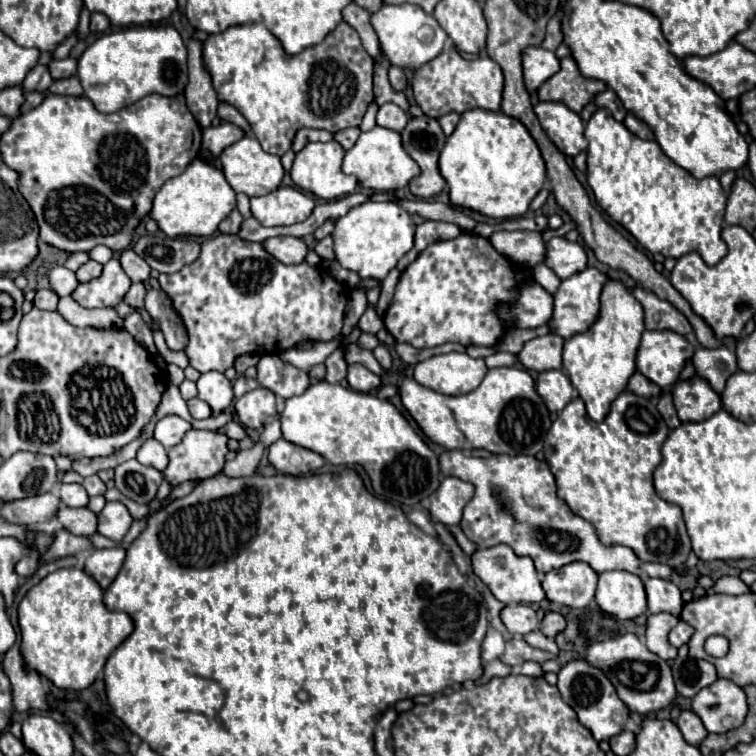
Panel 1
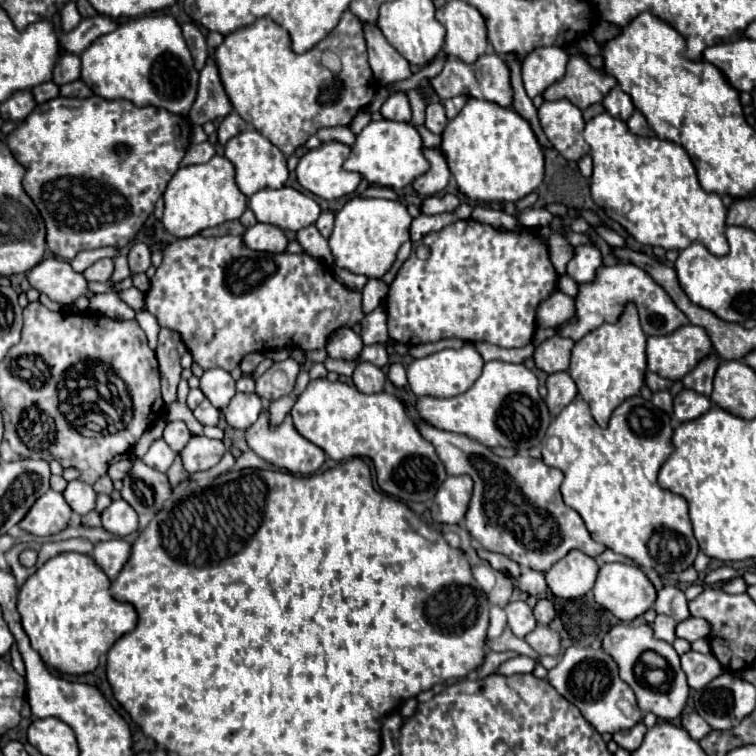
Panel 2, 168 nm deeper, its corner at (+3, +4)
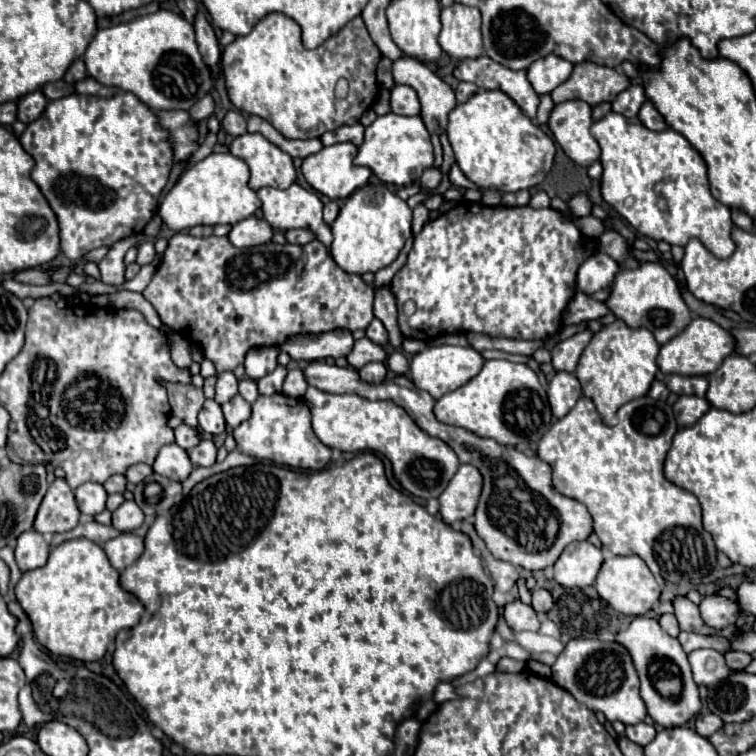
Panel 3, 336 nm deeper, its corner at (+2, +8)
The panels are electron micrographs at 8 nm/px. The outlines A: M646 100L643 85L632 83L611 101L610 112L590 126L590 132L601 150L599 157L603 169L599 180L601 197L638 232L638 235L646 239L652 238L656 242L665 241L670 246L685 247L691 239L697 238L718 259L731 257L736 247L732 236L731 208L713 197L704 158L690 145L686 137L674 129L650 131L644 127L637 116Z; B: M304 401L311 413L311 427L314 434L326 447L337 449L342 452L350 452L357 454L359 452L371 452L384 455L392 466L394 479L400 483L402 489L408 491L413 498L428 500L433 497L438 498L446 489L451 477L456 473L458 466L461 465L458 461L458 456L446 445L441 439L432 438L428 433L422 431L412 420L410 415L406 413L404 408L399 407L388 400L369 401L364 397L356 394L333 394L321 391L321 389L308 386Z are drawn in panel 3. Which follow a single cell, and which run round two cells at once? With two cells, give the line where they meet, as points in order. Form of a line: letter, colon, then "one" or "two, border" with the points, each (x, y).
A: two, border (610, 110), (623, 114), (636, 118)
B: one

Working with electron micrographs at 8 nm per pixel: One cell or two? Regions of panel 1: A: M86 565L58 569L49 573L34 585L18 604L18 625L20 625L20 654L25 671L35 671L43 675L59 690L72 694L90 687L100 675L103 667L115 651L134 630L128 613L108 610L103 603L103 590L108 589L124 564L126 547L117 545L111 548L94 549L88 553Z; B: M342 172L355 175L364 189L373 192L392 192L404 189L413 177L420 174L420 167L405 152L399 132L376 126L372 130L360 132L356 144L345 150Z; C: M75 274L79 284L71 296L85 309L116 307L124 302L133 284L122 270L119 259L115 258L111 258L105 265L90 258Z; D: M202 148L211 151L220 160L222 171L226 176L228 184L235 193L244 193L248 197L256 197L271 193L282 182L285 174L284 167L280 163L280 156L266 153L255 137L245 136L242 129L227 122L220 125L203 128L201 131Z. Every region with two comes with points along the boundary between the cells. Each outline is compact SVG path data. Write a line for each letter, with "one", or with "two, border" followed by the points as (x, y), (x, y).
A: two, border (81, 566), (92, 579), (102, 590)
B: one
C: two, border (103, 265), (97, 276), (79, 283)
D: two, border (245, 136), (229, 144), (219, 156)

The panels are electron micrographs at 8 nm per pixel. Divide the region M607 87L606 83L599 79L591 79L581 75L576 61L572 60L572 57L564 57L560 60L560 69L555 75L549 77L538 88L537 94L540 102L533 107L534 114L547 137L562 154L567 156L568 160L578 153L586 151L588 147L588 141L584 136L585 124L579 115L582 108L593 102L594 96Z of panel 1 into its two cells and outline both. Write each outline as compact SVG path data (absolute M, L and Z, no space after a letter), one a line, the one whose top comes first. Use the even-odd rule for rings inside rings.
M564 57L560 60L560 69L538 88L537 94L539 101L559 102L580 114L582 108L607 87L599 79L581 75L576 61L572 57Z
M540 101L533 111L547 137L568 160L587 150L585 124L579 113L555 101Z

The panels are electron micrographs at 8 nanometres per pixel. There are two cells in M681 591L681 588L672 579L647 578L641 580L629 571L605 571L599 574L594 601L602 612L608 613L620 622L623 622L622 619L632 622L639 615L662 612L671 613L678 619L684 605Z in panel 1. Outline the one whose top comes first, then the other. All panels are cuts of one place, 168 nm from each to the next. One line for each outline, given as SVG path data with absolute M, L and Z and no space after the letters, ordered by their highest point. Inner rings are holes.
M615 570L600 573L594 601L602 612L608 613L608 615L615 617L620 622L623 622L622 619L628 619L628 622L632 622L635 617L648 613L643 580L629 571Z
M647 578L643 580L648 613L671 613L679 618L684 605L681 588L673 580Z

